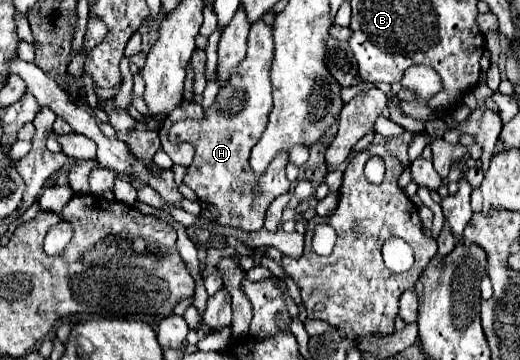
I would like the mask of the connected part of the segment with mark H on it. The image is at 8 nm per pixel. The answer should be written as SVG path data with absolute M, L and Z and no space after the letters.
M256 21L250 27L248 33L248 51L246 51L246 59L232 69L230 79L226 81L224 87L220 87L220 93L216 97L216 101L204 111L204 117L198 121L192 119L184 119L176 125L172 125L170 129L170 137L172 141L186 141L190 145L194 145L194 158L192 163L186 167L186 175L184 175L184 183L196 193L196 197L200 201L206 201L210 205L214 205L218 209L218 217L216 223L218 225L228 225L228 227L240 227L244 231L258 231L264 227L264 213L270 207L270 203L282 195L288 193L290 189L290 181L286 179L286 165L288 165L288 151L280 151L274 161L268 165L264 177L256 177L248 157L252 147L256 145L256 141L262 137L266 123L268 123L268 115L272 111L272 87L270 87L270 77L268 77L268 69L272 65L272 27L264 25L262 21Z

